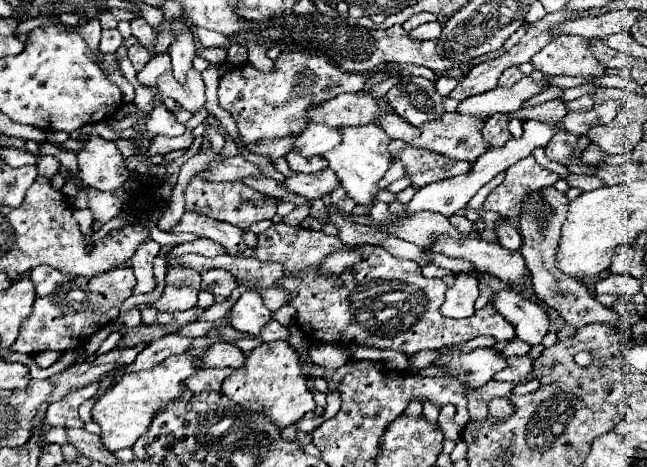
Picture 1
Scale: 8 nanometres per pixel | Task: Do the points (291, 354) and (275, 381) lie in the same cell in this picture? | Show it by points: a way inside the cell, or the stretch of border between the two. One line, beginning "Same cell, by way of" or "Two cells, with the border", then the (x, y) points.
Same cell, by way of (277, 367)

